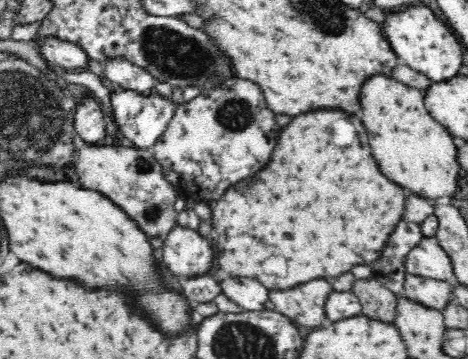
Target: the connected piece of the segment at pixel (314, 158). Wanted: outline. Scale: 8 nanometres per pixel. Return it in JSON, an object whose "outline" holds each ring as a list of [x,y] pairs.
{"outline":[[[320,110],[294,118],[283,127],[270,168],[258,174],[254,182],[242,182],[242,186],[226,190],[211,208],[211,223],[218,232],[215,248],[219,266],[224,268],[222,274],[230,272],[232,276],[260,280],[272,291],[296,288],[316,278],[338,278],[354,266],[374,264],[402,222],[406,198],[398,186],[380,174],[374,158],[370,158],[368,136],[362,122],[338,110]]]}

